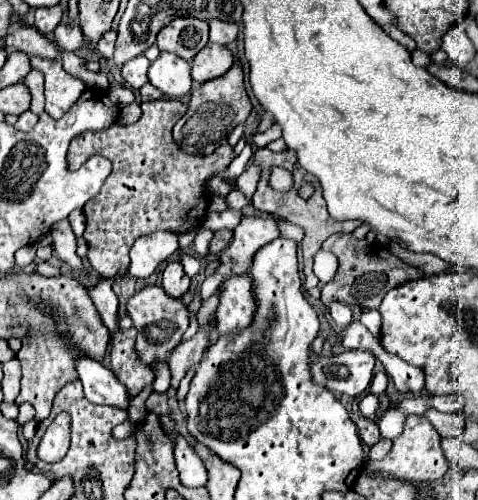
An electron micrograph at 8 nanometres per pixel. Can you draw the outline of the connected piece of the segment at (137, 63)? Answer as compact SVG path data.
M137 56L137 58L133 58L133 60L129 60L125 66L123 66L123 78L125 78L125 82L131 86L131 88L135 88L135 90L139 90L145 82L147 82L147 70L149 70L149 60L145 58L145 56Z

